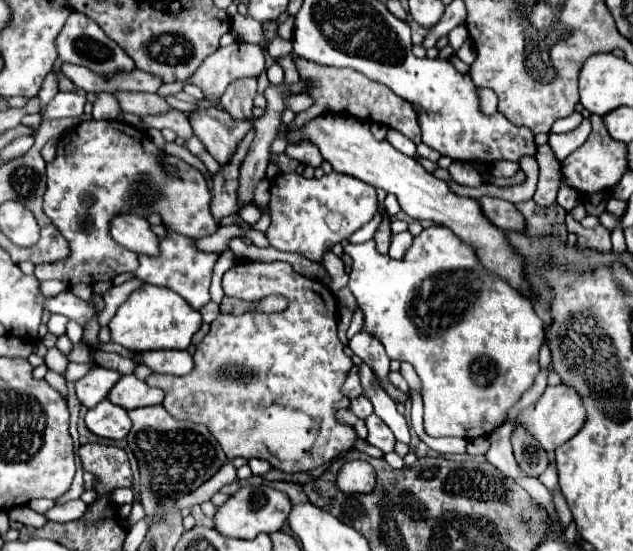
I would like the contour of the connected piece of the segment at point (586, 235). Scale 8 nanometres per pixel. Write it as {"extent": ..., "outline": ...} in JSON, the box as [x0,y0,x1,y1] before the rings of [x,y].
{"extent":[565,216,611,252],"outline":[[[567,216],[565,222],[567,222],[567,230],[577,236],[579,248],[589,248],[589,250],[597,250],[597,252],[609,252],[611,250],[611,234],[601,224],[587,230],[579,222],[575,222],[571,216]]]}

